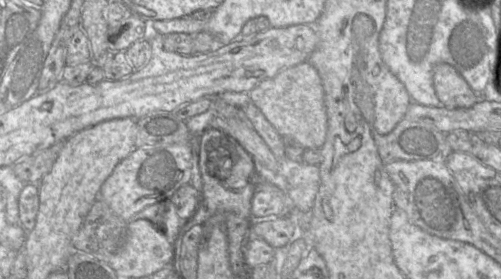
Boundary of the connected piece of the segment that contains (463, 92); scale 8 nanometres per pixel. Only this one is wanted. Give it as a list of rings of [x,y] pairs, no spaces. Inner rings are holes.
[[[438,63],[433,68],[437,97],[448,108],[465,108],[477,102],[477,95],[460,73],[450,64]]]

